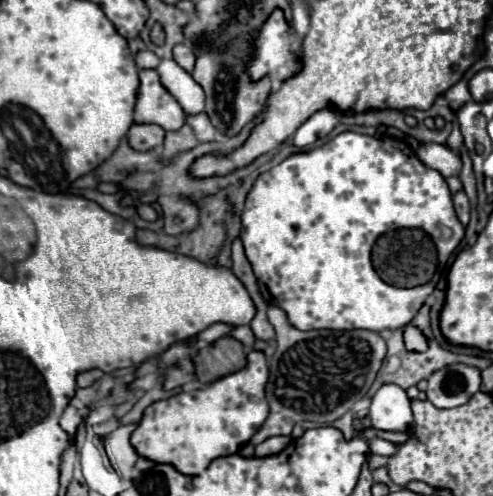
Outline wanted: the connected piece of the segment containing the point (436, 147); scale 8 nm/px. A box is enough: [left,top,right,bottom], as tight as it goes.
[416,143,462,177]

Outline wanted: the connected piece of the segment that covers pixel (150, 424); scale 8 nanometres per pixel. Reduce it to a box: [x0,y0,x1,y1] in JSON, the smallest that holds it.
[130,351,268,475]

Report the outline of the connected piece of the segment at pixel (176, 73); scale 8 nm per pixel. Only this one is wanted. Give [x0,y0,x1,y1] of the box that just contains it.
[156,61,204,115]

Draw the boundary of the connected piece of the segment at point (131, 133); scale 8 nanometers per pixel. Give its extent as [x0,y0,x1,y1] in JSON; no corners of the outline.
[128,123,164,143]

